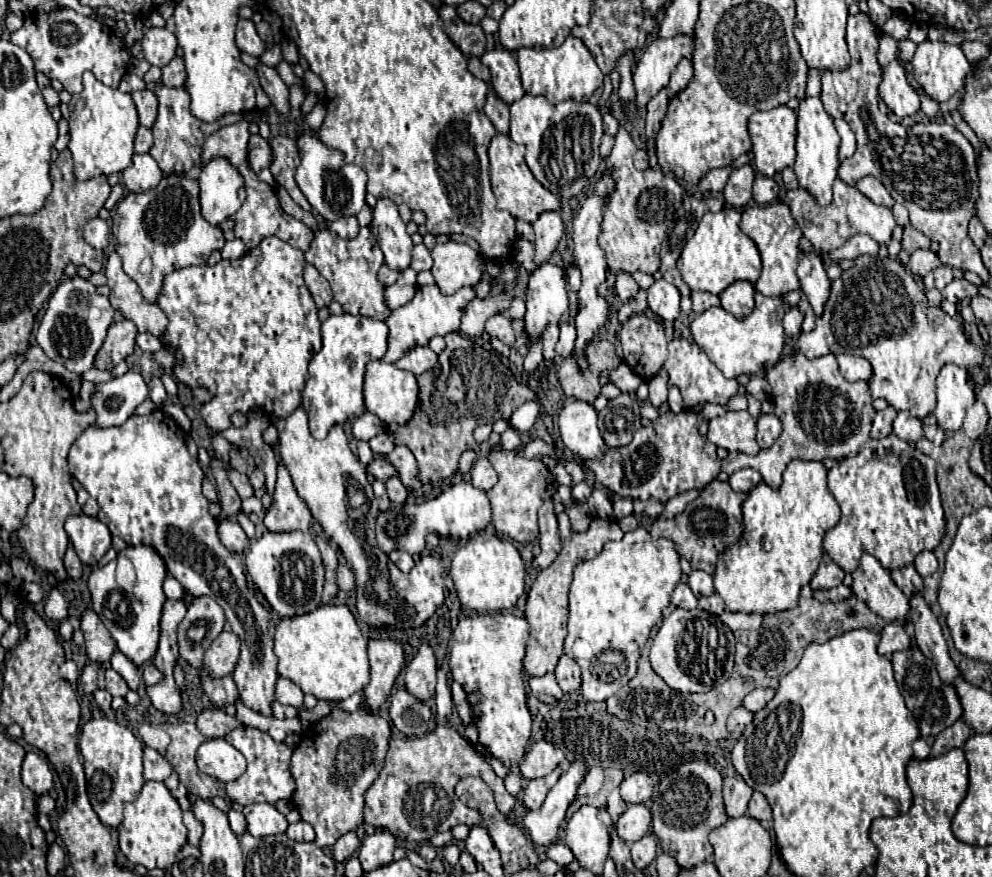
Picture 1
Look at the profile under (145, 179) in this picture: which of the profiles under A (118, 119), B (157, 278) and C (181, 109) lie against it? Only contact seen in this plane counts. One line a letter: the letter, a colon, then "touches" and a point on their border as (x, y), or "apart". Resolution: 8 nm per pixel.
A: touches (129, 164)
B: touches (148, 189)
C: touches (156, 162)

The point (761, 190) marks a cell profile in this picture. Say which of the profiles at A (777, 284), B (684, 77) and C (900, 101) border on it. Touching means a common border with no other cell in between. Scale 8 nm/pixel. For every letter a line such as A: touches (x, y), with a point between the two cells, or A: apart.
A: touches (766, 203)
B: apart
C: apart

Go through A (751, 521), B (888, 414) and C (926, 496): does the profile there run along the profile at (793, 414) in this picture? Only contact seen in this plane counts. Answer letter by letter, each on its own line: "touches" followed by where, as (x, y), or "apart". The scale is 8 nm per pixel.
A: touches (784, 471)
B: touches (871, 424)
C: touches (856, 453)

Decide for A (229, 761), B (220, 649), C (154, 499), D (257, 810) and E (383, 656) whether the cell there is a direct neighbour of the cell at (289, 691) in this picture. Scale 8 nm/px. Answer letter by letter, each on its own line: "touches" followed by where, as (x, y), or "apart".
A: apart
B: apart
C: touches (274, 687)
D: apart
E: apart

